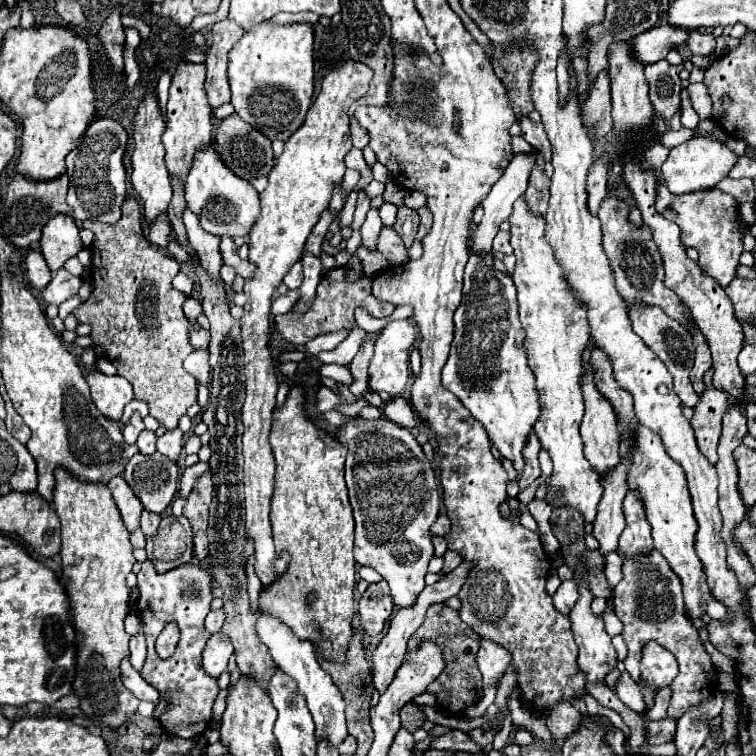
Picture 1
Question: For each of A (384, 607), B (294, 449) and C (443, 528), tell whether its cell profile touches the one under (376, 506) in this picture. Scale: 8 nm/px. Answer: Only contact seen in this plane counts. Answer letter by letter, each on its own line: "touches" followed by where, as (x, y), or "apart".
A: touches (389, 591)
B: touches (348, 497)
C: touches (432, 523)

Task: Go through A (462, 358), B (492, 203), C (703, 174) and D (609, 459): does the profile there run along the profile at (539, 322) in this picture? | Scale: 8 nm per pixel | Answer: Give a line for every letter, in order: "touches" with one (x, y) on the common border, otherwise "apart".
A: touches (525, 351)
B: touches (513, 204)
C: apart
D: touches (580, 425)

